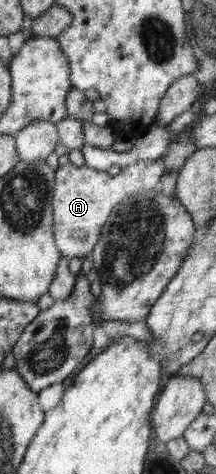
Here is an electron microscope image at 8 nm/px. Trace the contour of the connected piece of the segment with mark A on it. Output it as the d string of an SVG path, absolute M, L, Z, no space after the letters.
M161 158L156 161L138 162L121 167L120 173L110 176L107 172L96 171L86 165L77 167L71 162L59 166L55 171L55 187L51 204L53 207L53 234L55 244L62 256L86 257L92 253L98 241L102 226L116 204L126 196L134 196L142 191L162 192L160 178L165 165Z

